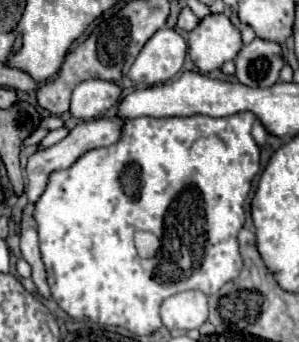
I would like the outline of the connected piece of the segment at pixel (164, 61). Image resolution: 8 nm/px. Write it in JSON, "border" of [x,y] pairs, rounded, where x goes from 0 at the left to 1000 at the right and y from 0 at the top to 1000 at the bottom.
{"border":[[[579,82],[525,88],[452,170],[431,228],[452,246],[538,246],[572,234],[612,193],[625,129]]]}

